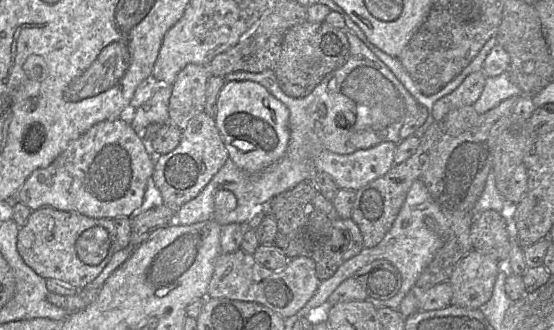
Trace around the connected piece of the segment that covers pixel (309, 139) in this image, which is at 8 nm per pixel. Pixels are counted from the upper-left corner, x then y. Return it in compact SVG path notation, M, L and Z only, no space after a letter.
M348 27L341 29L346 34L350 43L349 58L339 69L329 73L315 89L304 98L287 96L278 84L274 70L262 73L237 71L227 74L224 79L230 81L255 81L264 86L273 96L280 100L289 109L290 141L285 155L274 164L255 173L247 173L239 168L230 158L216 173L211 181L193 199L183 204L176 210L174 222L176 224L190 225L197 222L214 219L215 194L220 190L229 190L237 199L237 206L218 223L223 226L229 223L246 224L250 213L257 205L267 205L276 195L287 191L305 180L311 180L314 175L312 158L323 150L337 154L351 154L359 149L371 148L381 142L401 141L400 130L402 126L416 113L419 106L415 98L404 87L394 73L353 33Z

